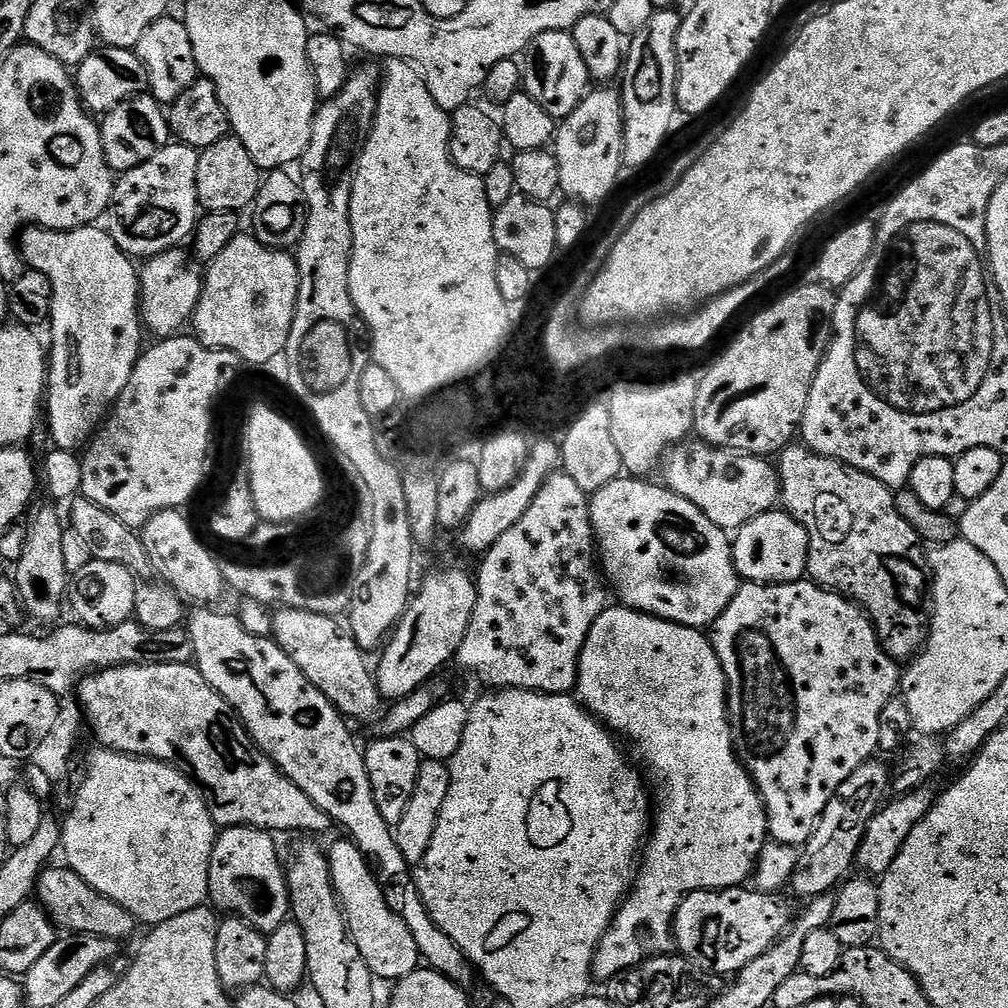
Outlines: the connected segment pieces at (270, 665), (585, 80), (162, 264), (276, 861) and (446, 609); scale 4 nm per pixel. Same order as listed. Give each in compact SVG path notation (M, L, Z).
M196 612L192 616L191 613L186 620L186 631L192 643L195 667L200 669L202 678L206 678L211 688L240 717L252 741L280 767L280 772L290 778L294 786L298 786L298 790L302 790L302 794L306 794L306 798L310 798L310 802L314 802L314 806L318 806L318 810L328 815L329 821L336 823L337 820L342 827L348 828L347 835L352 843L359 846L361 854L366 858L371 858L372 874L384 889L388 905L406 922L406 930L410 930L414 946L418 946L421 961L438 974L450 978L450 982L463 985L464 980L474 976L474 965L467 954L437 926L434 918L430 918L414 879L413 865L402 858L393 825L388 824L382 814L378 814L378 802L374 802L374 790L370 790L370 778L366 774L364 753L348 729L349 721L341 716L340 711L326 698L326 694L322 694L322 690L318 690L318 686L314 686L314 682L310 682L310 678L298 670L298 666L294 666L294 662L274 639L246 634L235 615Z
M571 31L538 34L538 38L532 40L522 60L522 88L558 122L565 120L584 101L590 91L590 77L578 46L574 46Z
M183 247L171 248L151 257L145 268L139 269L140 306L143 327L153 332L153 337L167 338L181 331L184 323L191 321L196 315L196 307L204 289L204 277L201 269L192 268L194 260L191 255L184 253Z
M226 828L217 835L216 845L210 854L210 878L208 900L213 909L240 919L260 932L271 934L290 920L290 897L285 865L280 864L280 852L276 849L277 837L261 828Z
M440 568L425 578L424 585L415 589L408 608L391 633L380 665L374 668L376 684L385 701L406 699L410 693L425 687L436 676L435 672L455 657L470 626L475 605L476 581L462 569Z

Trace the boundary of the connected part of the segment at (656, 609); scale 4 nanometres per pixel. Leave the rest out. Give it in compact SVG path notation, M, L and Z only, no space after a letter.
M619 478L590 496L588 509L592 534L596 538L603 575L611 591L620 595L619 603L623 607L687 628L707 629L722 614L722 610L730 606L742 583L732 561L729 533L714 526L714 522L710 522L710 518L694 506L694 502L682 498L667 486L648 483L652 482L644 478Z

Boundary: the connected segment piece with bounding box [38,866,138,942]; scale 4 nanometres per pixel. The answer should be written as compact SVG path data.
M49 866L40 875L38 900L57 929L82 936L101 936L117 942L123 942L127 936L135 934L138 922L132 917L130 910L122 910L118 902L98 894L98 890L94 890L85 880L78 878L78 874L71 868L56 867Z

